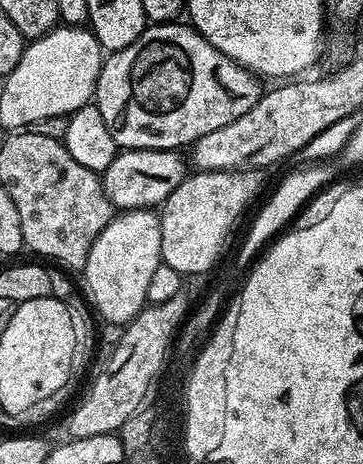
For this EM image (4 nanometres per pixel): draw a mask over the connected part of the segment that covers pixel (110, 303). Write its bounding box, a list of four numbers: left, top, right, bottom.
[80,209,161,323]

